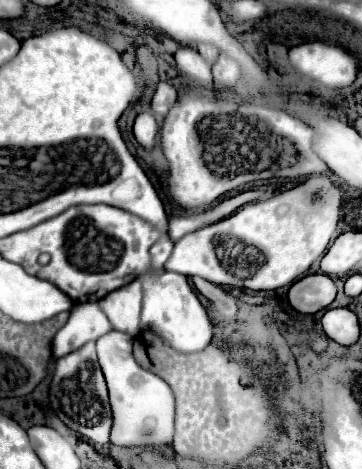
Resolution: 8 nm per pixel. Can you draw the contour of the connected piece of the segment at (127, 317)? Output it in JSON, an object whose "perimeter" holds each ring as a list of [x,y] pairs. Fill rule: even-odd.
{"perimeter":[[[120,288],[102,300],[102,310],[106,312],[114,330],[138,336],[140,302],[128,302],[128,288]]]}

